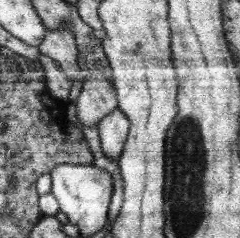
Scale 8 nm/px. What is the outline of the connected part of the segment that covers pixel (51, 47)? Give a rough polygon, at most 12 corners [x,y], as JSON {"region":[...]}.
{"region":[[66,27],[47,31],[40,54],[57,62],[71,85],[79,80],[79,50]]}

